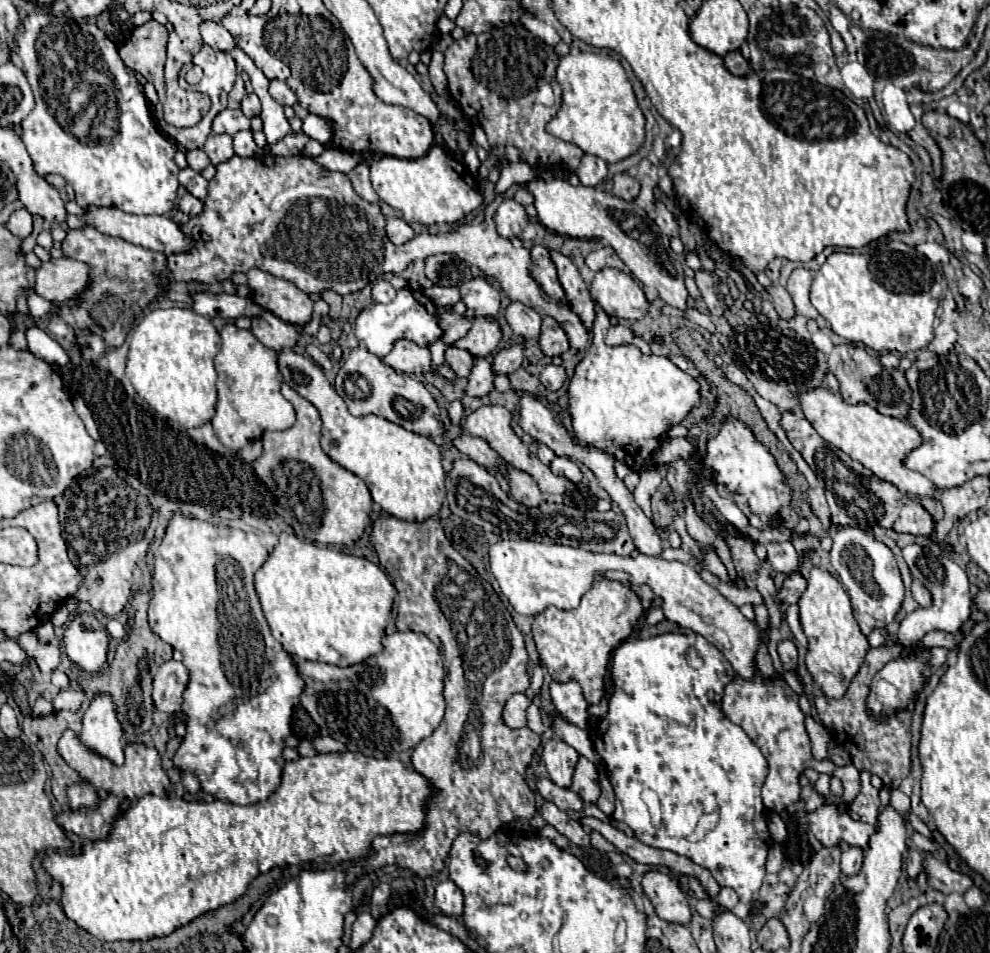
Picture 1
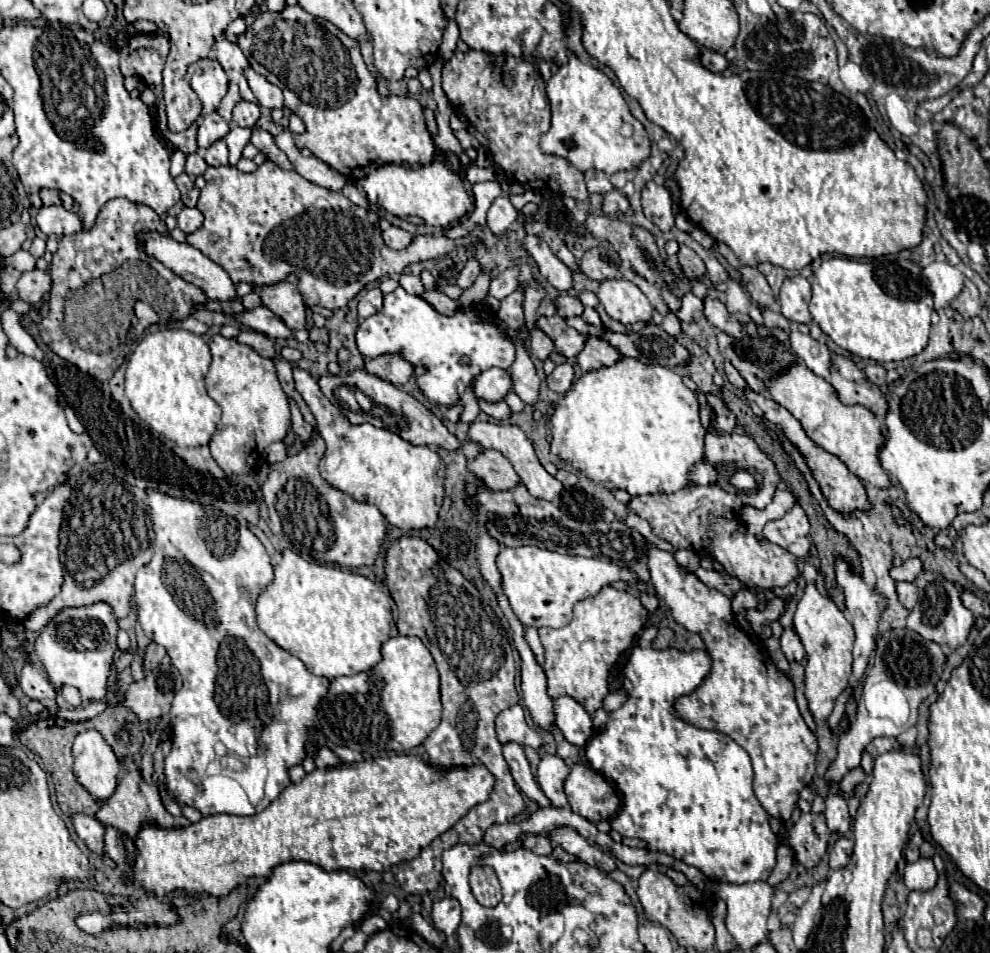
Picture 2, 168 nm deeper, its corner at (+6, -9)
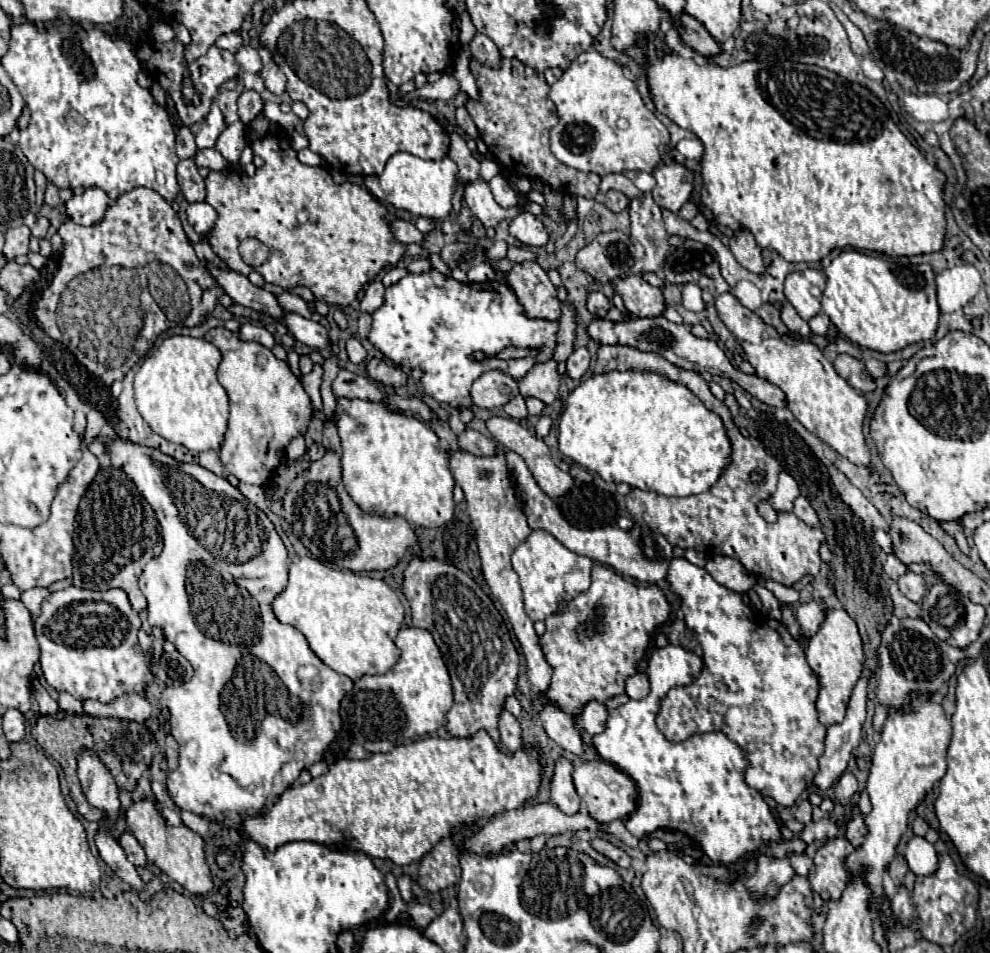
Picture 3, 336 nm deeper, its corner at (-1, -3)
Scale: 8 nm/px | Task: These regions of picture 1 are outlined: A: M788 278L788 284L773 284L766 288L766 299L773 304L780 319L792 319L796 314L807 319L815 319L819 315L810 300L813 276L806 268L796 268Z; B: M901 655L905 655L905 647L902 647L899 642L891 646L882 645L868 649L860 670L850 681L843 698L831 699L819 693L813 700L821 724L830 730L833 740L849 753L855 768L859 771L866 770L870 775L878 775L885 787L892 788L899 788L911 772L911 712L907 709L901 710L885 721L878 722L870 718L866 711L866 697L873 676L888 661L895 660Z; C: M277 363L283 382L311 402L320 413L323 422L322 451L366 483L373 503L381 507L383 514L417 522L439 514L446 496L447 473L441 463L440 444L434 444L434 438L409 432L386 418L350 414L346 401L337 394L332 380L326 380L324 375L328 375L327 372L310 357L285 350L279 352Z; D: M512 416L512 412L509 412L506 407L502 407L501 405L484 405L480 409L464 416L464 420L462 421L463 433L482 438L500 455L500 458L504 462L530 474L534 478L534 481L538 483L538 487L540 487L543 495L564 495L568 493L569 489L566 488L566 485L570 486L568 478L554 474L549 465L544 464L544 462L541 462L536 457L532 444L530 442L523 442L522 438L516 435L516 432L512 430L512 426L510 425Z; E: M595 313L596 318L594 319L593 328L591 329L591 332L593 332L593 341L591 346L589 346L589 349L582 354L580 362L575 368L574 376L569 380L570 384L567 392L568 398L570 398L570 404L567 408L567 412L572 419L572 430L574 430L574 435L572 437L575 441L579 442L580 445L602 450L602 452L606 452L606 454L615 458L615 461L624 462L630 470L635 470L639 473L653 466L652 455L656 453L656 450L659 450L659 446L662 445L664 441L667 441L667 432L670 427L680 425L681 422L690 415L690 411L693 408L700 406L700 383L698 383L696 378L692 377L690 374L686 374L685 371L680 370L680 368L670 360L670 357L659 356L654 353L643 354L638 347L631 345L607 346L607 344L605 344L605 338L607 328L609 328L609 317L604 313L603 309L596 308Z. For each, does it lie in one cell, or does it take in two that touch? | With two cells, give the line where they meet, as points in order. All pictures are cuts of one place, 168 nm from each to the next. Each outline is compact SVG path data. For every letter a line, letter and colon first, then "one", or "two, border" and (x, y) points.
A: two, border (784, 286), (791, 300), (797, 313)
B: one
C: one
D: one
E: one

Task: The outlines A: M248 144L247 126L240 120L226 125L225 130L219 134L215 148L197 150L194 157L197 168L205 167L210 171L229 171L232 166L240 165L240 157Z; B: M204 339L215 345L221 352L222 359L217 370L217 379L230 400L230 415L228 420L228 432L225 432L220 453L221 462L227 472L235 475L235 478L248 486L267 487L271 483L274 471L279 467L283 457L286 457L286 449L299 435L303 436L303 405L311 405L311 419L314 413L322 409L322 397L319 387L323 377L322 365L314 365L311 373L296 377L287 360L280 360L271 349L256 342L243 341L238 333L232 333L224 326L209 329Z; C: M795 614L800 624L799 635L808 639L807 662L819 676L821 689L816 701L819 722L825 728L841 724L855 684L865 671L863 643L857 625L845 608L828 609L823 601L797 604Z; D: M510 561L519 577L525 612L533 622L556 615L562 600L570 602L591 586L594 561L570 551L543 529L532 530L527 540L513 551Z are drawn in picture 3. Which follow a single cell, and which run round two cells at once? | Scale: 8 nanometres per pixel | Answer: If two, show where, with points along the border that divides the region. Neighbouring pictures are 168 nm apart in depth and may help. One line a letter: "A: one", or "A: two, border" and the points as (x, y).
A: two, border (213, 148), (223, 157), (231, 166)
B: two, border (300, 377), (308, 395), (314, 412)
C: two, border (828, 609), (825, 612), (820, 627), (808, 639)
D: one

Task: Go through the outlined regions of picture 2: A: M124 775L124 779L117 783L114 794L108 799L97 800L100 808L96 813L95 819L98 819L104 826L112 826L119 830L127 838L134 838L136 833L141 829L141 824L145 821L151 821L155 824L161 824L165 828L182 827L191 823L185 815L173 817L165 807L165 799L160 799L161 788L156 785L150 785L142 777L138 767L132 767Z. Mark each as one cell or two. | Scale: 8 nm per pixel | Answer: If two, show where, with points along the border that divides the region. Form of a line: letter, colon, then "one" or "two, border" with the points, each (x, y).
A: one

